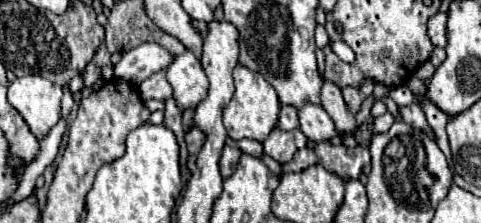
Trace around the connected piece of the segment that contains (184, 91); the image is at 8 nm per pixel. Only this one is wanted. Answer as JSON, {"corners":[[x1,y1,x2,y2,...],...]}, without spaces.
{"corners":[[185,51,183,55,177,55,165,73,167,81,173,85,175,99,181,109,195,107,203,101,203,97,207,97,209,79,203,73,203,65,195,53]]}

